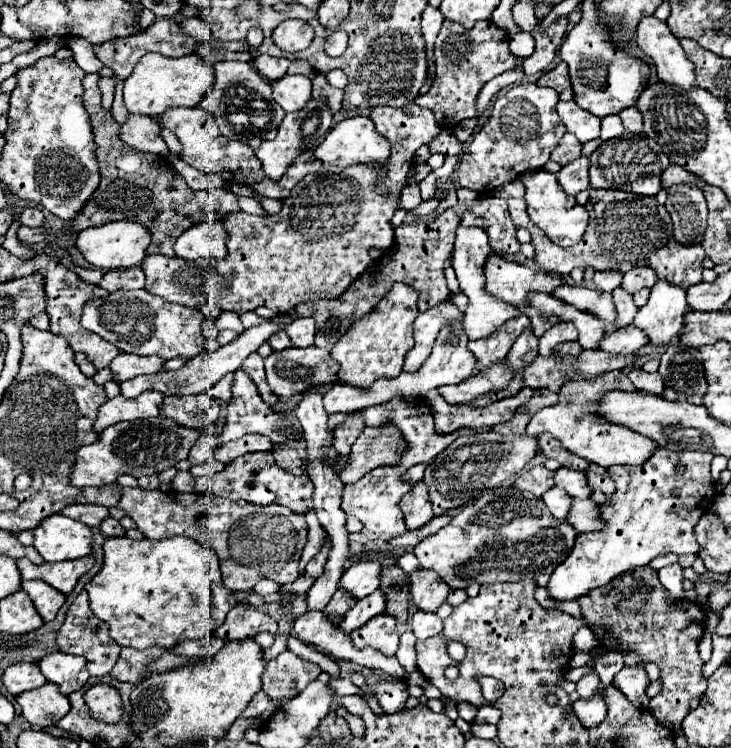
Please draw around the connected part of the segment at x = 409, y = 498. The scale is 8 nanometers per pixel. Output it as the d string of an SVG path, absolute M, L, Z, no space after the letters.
M424 482L414 484L410 488L410 494L402 496L400 506L402 506L408 530L416 530L434 518L432 502L428 496L428 486Z

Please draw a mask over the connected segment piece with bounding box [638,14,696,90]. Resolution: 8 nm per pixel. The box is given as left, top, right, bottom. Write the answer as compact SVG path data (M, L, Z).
M644 14L638 22L638 44L652 58L662 82L682 90L692 90L696 86L694 64L686 58L678 38L674 38L666 22Z

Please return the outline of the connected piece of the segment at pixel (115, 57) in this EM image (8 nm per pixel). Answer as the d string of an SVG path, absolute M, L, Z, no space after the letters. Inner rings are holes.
M160 18L160 20L156 20L152 26L148 26L146 30L142 30L140 34L126 36L126 38L114 38L114 40L108 40L108 42L102 42L102 44L94 46L94 54L98 56L98 60L100 60L104 66L108 66L108 68L114 70L116 78L126 80L126 78L132 74L132 68L136 66L136 62L138 62L144 54L148 54L148 52L184 56L184 54L194 52L194 48L196 48L194 38L190 38L188 34L184 34L176 20L172 20L172 18Z

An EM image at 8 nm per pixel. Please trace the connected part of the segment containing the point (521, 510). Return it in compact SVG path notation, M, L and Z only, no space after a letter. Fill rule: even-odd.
M492 488L486 492L486 504L472 504L472 508L470 506L462 508L448 526L422 538L414 546L414 554L422 568L438 572L438 576L444 578L444 582L452 590L456 588L466 590L472 582L478 582L478 584L518 582L524 578L534 580L540 574L550 574L570 554L576 536L578 532L572 528L572 524L554 518L550 510L546 510L546 504L542 502L542 498L514 488Z

